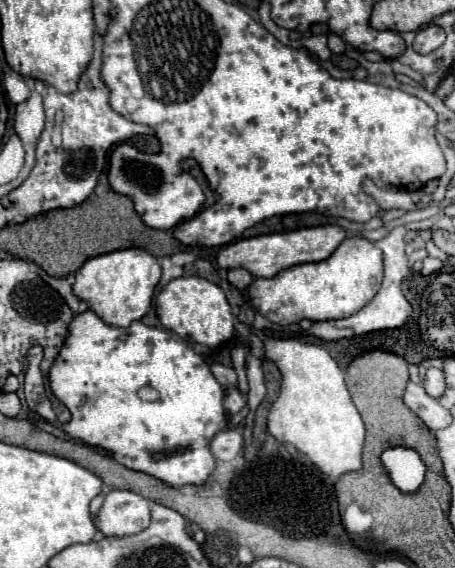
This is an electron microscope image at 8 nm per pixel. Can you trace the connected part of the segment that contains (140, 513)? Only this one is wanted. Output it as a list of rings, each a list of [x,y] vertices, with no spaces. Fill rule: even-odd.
[[[112,489],[92,521],[106,537],[140,533],[150,523],[150,501],[134,491]]]

